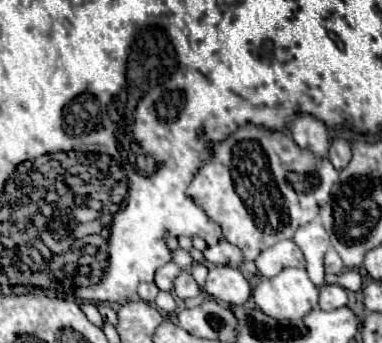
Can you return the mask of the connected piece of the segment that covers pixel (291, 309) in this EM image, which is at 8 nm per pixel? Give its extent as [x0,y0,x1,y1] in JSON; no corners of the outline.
[252,267,318,321]

